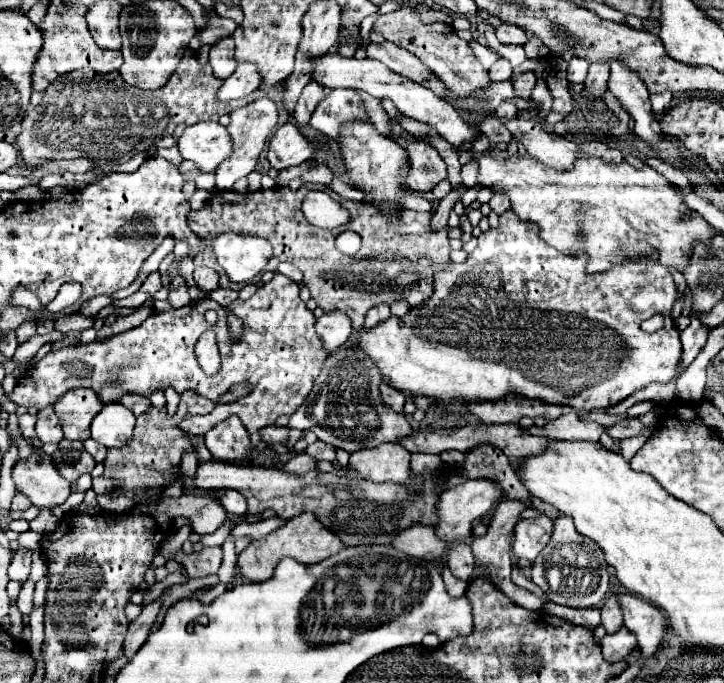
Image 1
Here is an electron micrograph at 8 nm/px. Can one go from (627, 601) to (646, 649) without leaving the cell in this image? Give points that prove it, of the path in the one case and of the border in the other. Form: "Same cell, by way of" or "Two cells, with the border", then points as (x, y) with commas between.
Same cell, by way of (648, 645)

